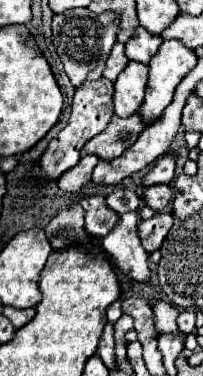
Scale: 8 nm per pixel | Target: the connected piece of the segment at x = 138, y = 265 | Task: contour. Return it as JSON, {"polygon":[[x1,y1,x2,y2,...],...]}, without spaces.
{"polygon":[[124,212,118,214,118,222,114,230,106,238,102,238,102,248,112,256,120,272,126,272,134,282,148,282,148,254,142,250,138,232,138,214]]}

